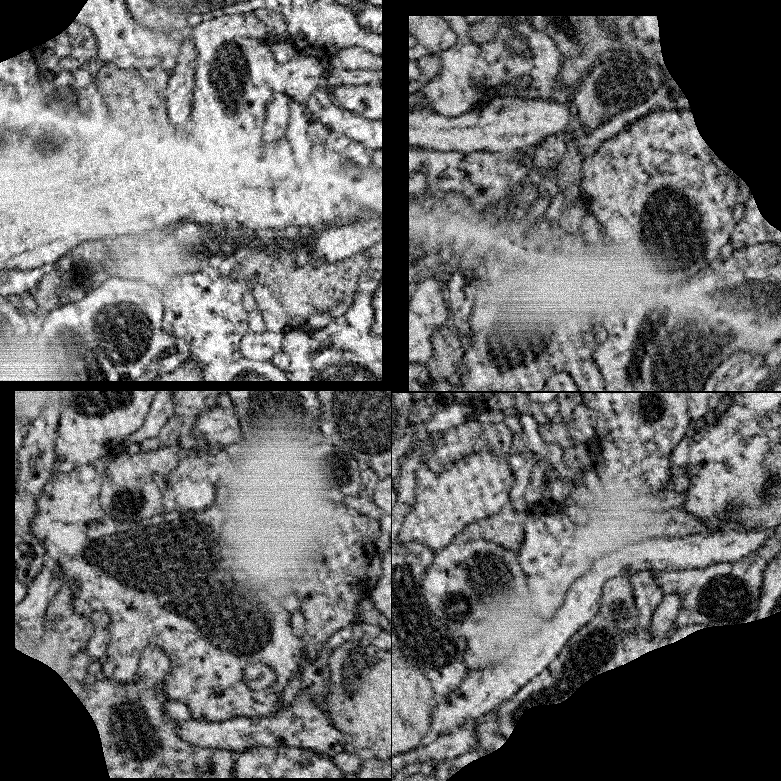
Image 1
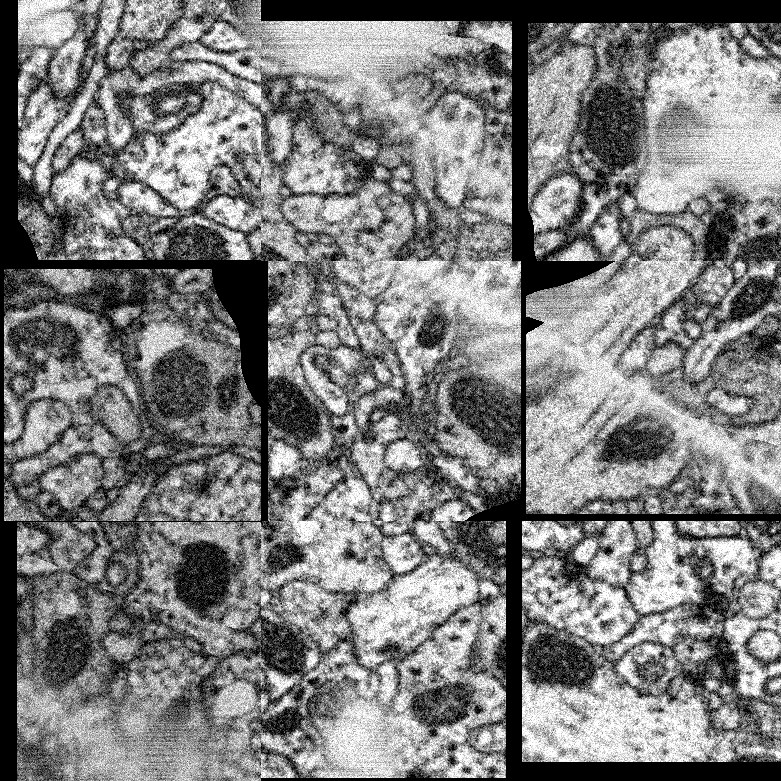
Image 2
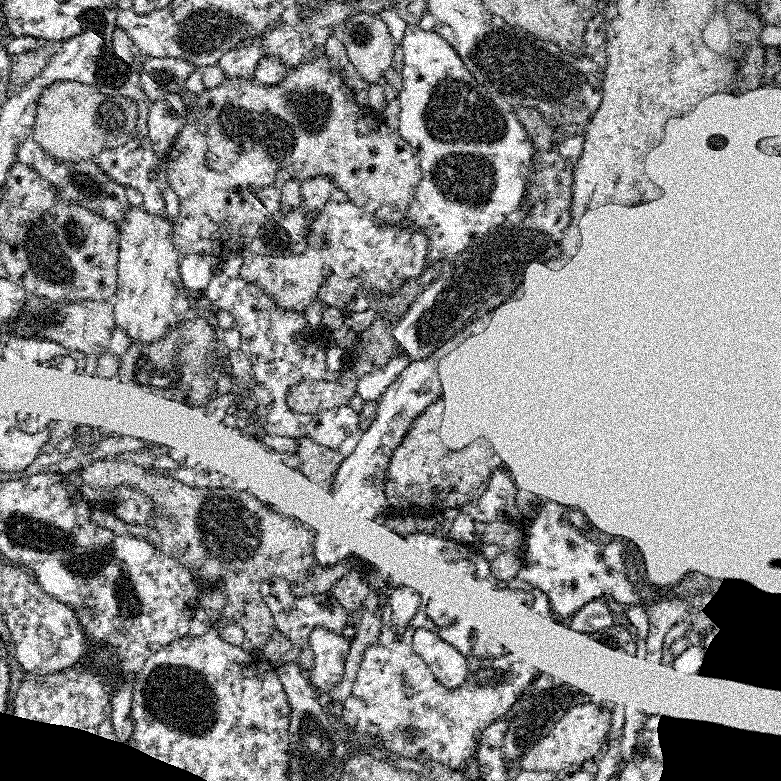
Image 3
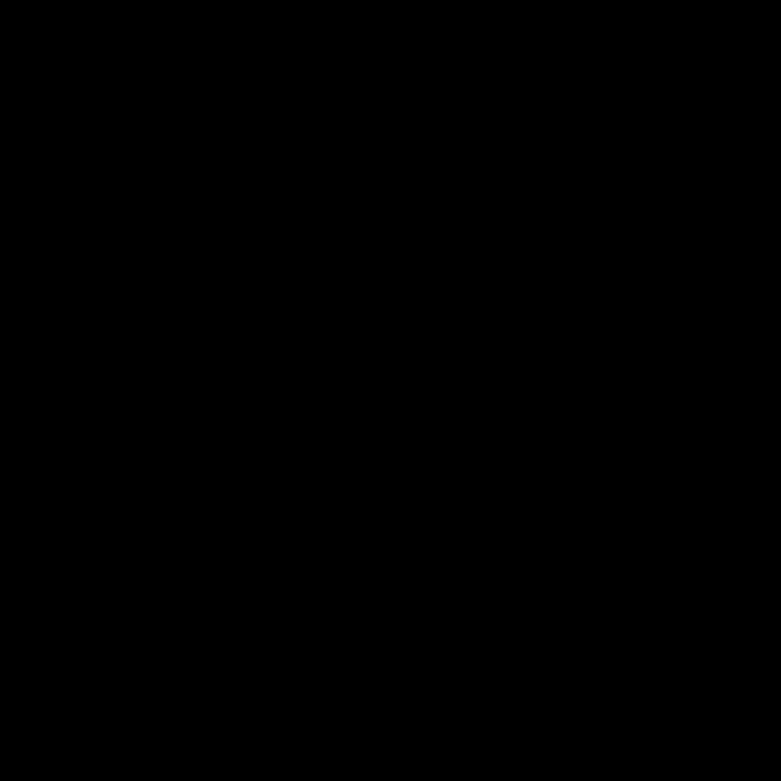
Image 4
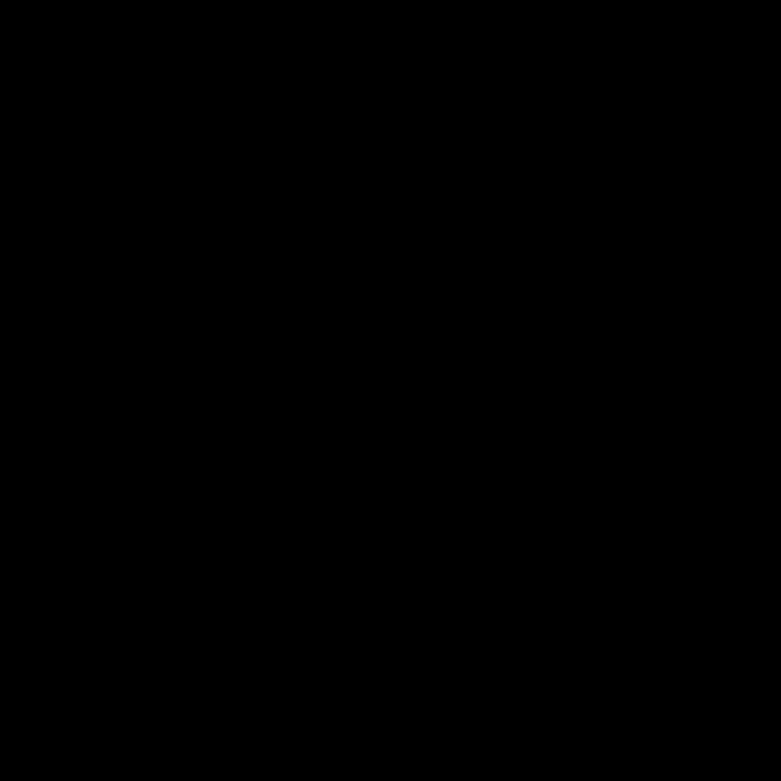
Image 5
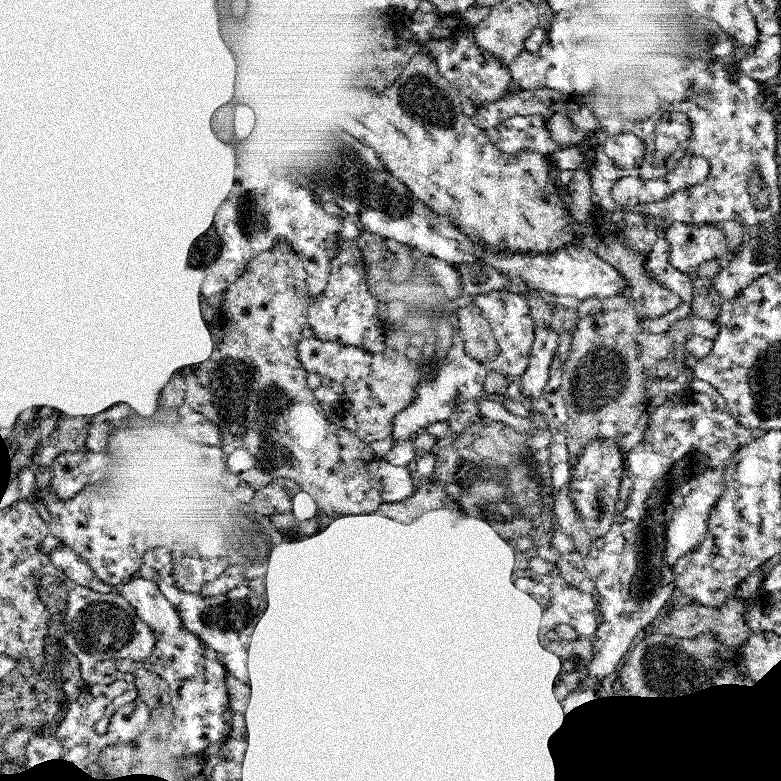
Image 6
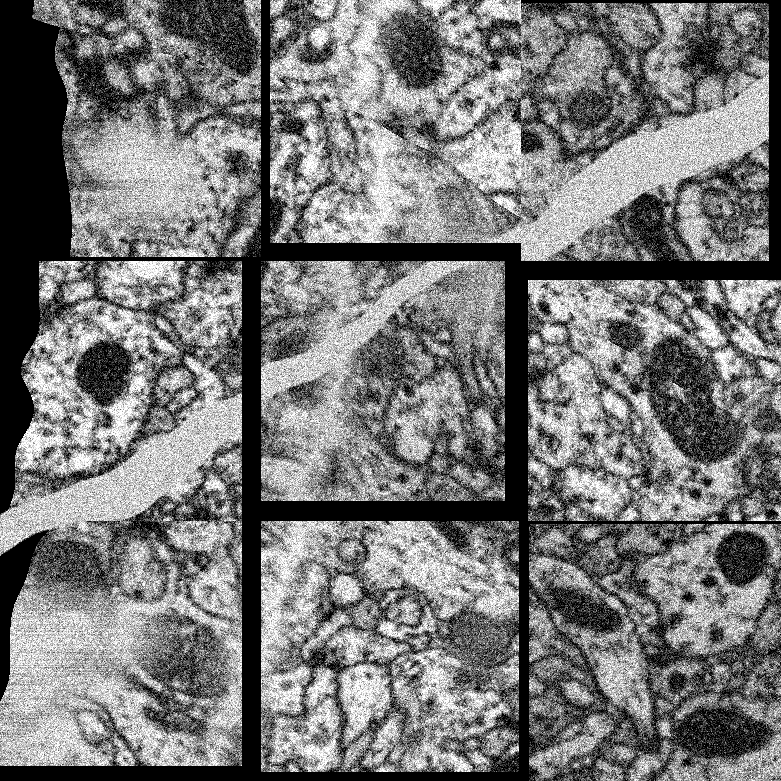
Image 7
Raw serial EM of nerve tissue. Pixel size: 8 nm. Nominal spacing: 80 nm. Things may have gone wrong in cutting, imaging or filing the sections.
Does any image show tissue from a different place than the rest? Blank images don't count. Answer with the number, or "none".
none

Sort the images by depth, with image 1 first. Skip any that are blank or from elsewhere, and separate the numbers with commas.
1, 3, 6, 2, 7

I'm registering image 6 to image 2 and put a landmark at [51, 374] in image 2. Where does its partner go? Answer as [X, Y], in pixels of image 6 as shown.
[703, 128]

